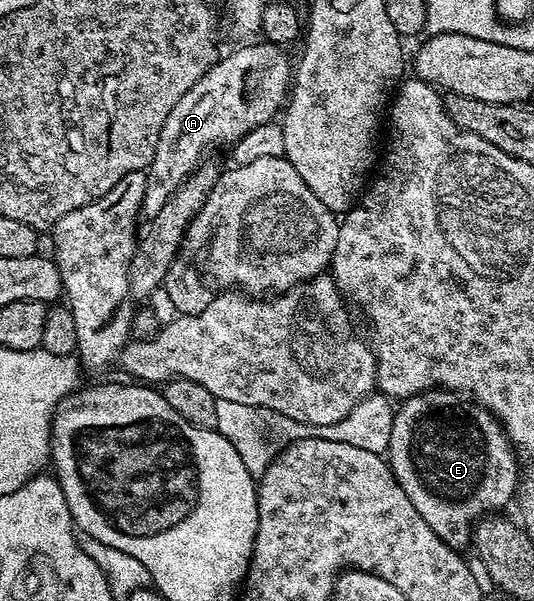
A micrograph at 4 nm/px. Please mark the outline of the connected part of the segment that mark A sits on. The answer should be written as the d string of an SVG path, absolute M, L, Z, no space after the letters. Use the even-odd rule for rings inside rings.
M267 41L260 43L250 44L248 51L241 55L232 51L225 59L217 58L212 68L184 94L182 101L170 109L170 117L166 117L166 125L162 125L162 134L158 137L158 149L154 149L154 161L147 172L142 208L145 220L150 221L161 212L162 205L170 201L178 185L182 185L182 181L201 162L200 153L211 143L231 145L250 133L250 129L271 123L281 114L294 82L294 63L288 60L283 46ZM256 67L264 83L258 84L256 95L248 99L248 86Z

